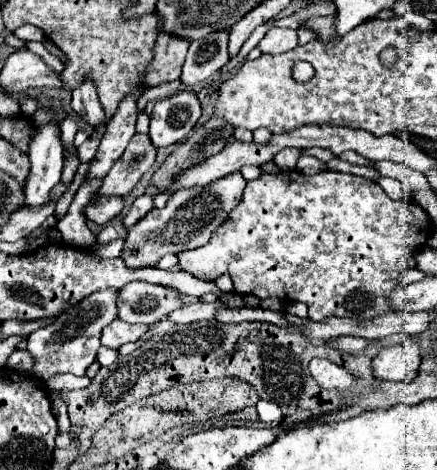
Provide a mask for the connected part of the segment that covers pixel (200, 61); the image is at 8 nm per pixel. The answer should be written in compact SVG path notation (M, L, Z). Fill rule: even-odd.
M216 30L214 34L208 34L202 40L190 42L180 76L182 84L192 88L204 80L210 80L230 60L230 54L226 50L228 36L230 30Z

